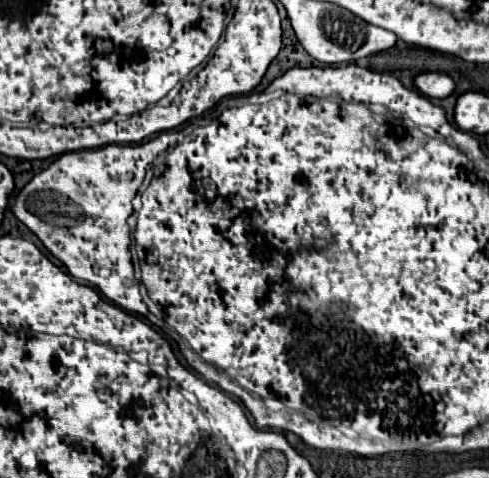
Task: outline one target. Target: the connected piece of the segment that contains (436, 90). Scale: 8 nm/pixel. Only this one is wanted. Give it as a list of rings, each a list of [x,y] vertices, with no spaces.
[[[424,72],[416,76],[414,82],[418,90],[428,98],[448,98],[456,90],[454,80],[444,72]]]

